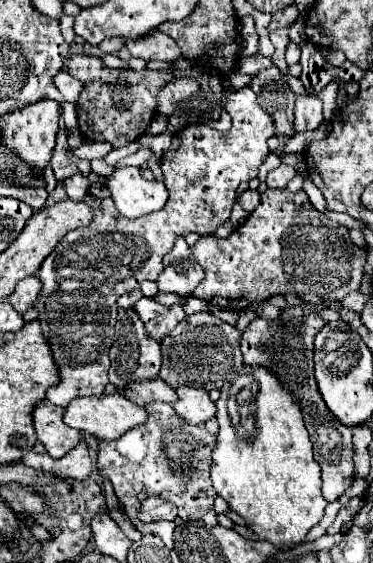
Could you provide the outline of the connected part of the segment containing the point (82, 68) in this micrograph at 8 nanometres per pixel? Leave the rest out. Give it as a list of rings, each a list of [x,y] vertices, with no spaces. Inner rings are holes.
[[[73,54],[69,58],[69,74],[85,84],[77,100],[77,118],[79,130],[89,140],[105,140],[111,142],[115,148],[125,146],[137,140],[149,126],[155,106],[157,106],[157,92],[165,82],[173,78],[173,74],[165,70],[117,70],[107,68],[101,58]]]

